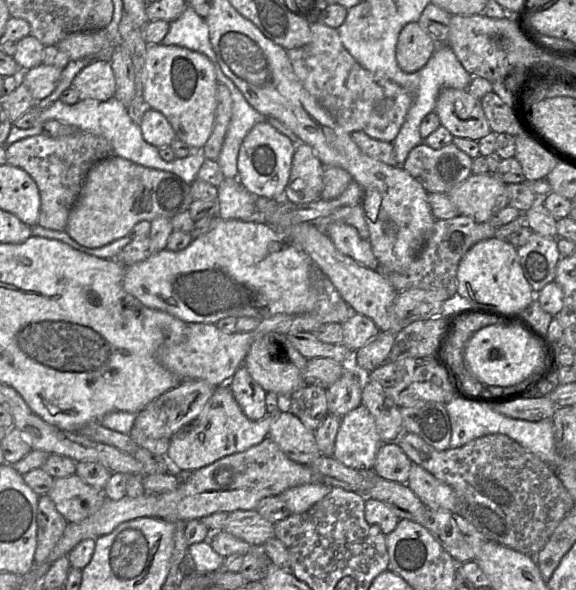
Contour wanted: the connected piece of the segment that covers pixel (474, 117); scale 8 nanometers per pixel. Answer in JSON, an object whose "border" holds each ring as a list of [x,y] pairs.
{"border":[[[442,88],[434,112],[439,117],[440,125],[454,137],[479,141],[491,132],[481,100],[472,96],[467,89]]]}

